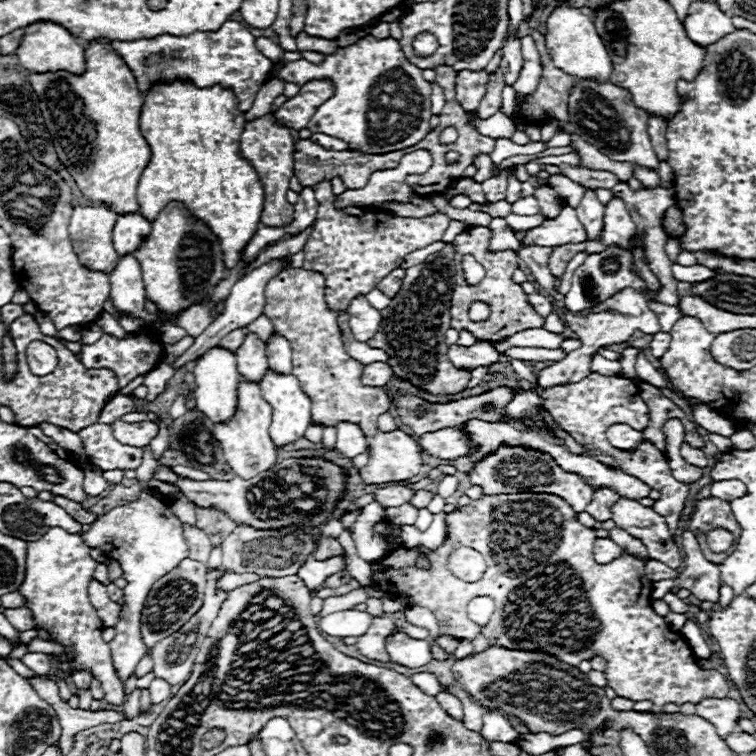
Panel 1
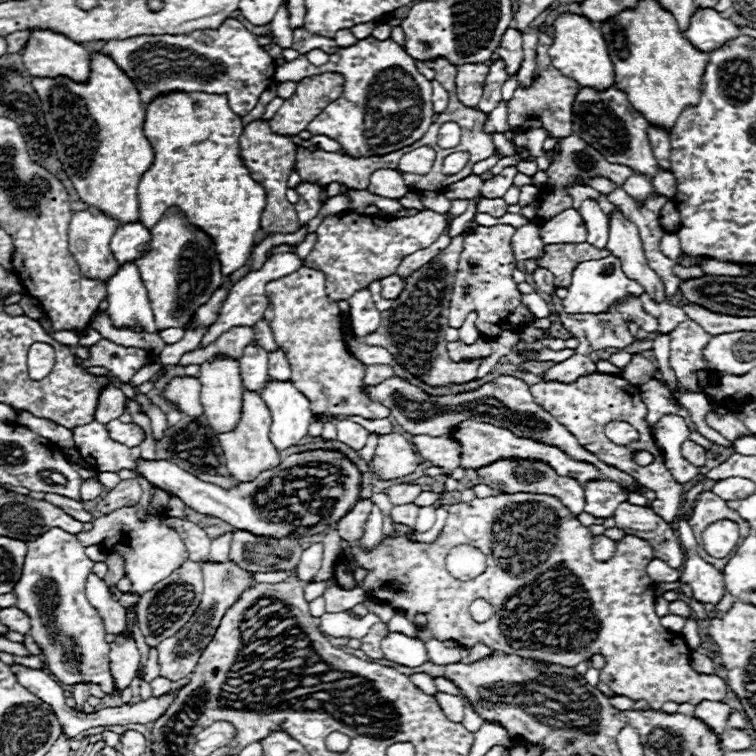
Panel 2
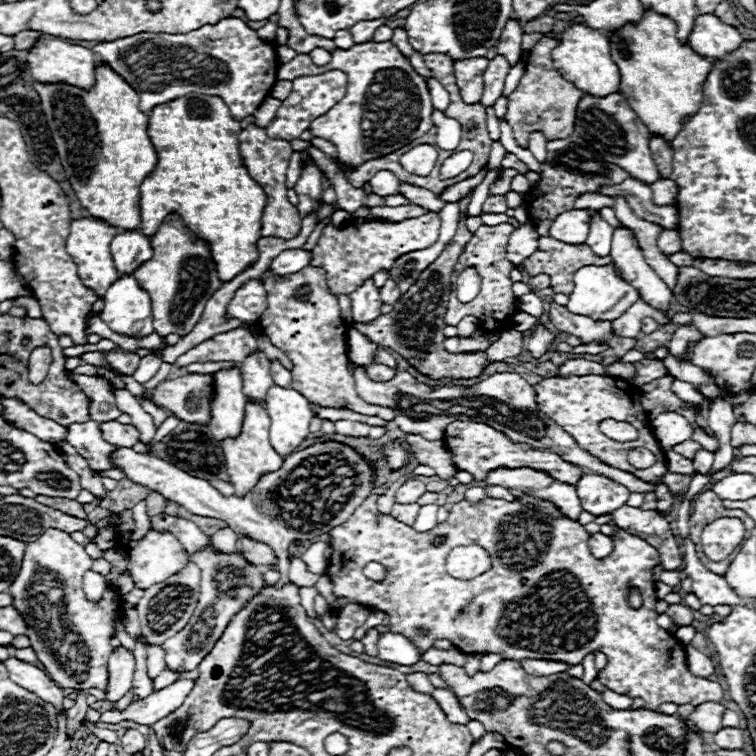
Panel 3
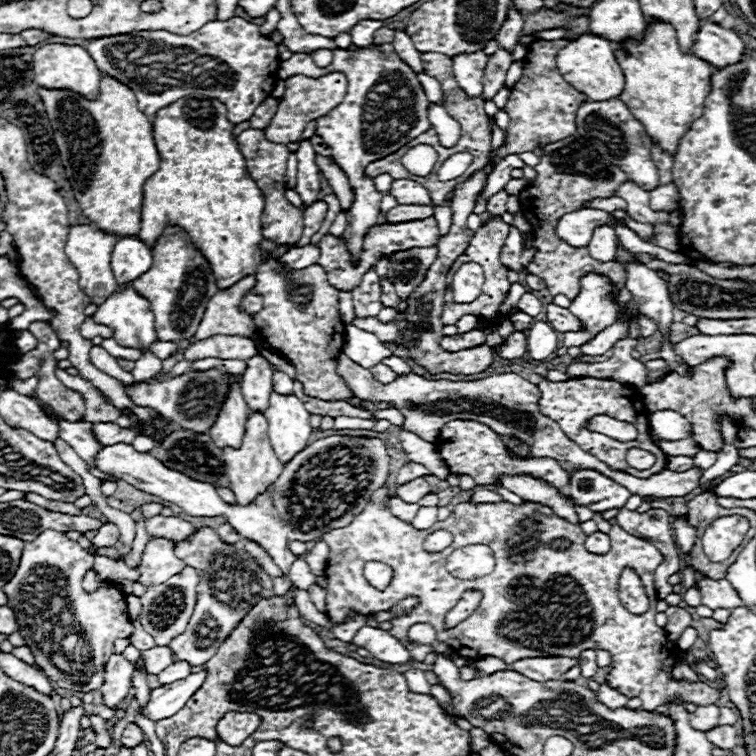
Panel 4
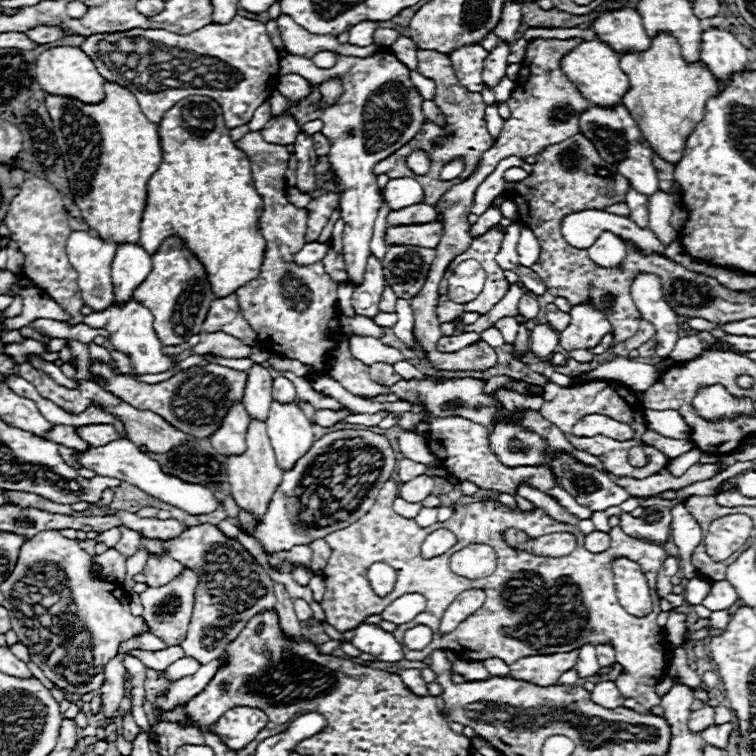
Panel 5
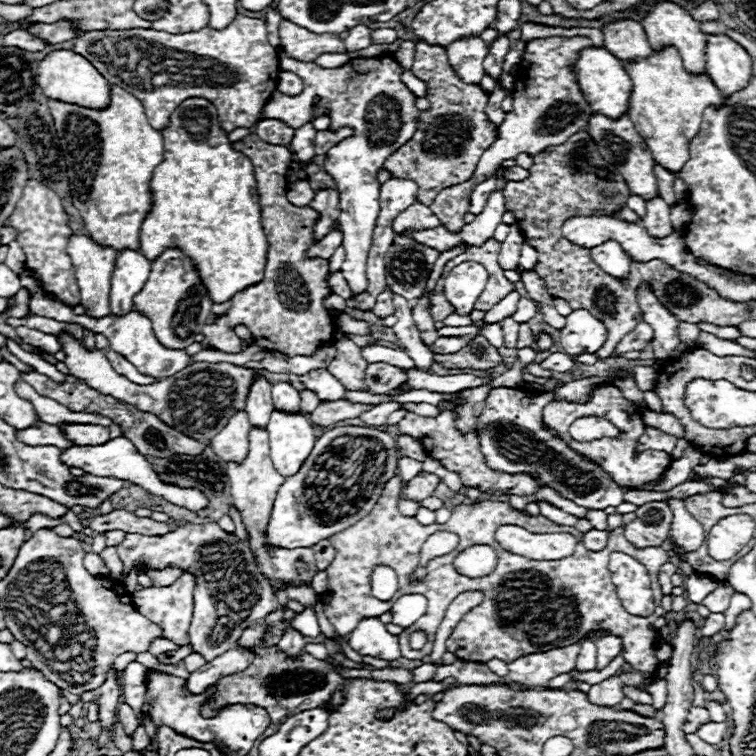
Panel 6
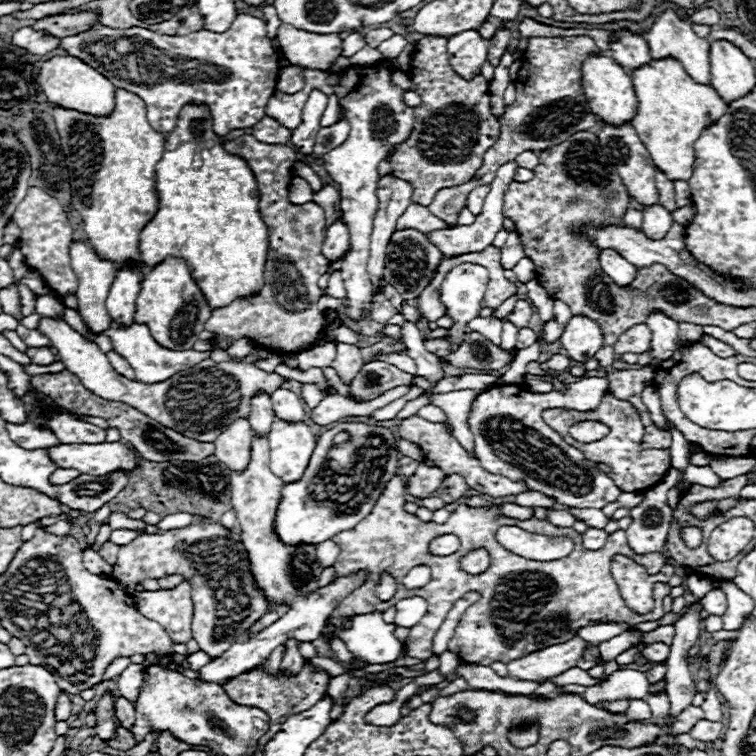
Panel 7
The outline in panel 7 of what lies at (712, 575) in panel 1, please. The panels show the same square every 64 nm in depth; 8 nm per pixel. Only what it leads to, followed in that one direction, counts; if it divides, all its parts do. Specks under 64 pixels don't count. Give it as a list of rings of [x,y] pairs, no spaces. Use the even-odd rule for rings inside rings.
[[[716,588],[716,590],[710,590],[710,592],[704,596],[702,604],[704,604],[704,610],[706,610],[708,614],[722,616],[722,614],[726,612],[726,596],[724,596],[724,592],[718,590],[718,588]]]

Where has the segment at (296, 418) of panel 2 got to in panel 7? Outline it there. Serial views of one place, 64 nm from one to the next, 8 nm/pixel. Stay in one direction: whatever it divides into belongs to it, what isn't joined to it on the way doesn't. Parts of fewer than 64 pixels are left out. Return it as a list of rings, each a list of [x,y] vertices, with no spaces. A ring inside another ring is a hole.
[[[274,418],[268,432],[270,466],[284,484],[302,478],[316,446],[316,436],[306,424],[288,424]]]

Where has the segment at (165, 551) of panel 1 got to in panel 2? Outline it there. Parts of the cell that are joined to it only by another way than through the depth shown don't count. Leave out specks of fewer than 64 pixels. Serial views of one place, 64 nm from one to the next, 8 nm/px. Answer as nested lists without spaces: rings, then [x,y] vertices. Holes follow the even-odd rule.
[[[126,506],[116,512],[110,512],[106,516],[100,516],[94,520],[94,528],[90,532],[78,532],[78,542],[82,546],[102,544],[110,552],[118,552],[126,560],[126,576],[132,582],[130,592],[144,594],[148,592],[156,582],[168,578],[182,562],[188,560],[188,552],[184,542],[180,540],[178,532],[168,528],[164,522],[164,516],[148,516],[146,522],[136,518],[136,508]],[[116,638],[116,642],[110,644],[110,646],[112,646],[112,650],[110,650],[110,670],[112,670],[116,692],[120,694],[124,688],[130,686],[130,682],[136,676],[140,652],[138,652],[132,638],[128,638],[128,640]]]

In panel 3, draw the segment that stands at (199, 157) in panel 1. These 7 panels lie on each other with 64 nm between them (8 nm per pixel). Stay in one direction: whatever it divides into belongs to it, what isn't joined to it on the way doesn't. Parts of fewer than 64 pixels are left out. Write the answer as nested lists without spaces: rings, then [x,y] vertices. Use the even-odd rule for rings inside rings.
[[[186,94],[168,104],[156,106],[150,112],[148,134],[158,154],[156,170],[140,186],[140,206],[142,206],[142,226],[144,234],[152,236],[156,226],[176,212],[190,230],[196,230],[208,246],[212,246],[212,258],[216,258],[216,270],[222,282],[230,282],[234,276],[250,268],[258,260],[258,240],[260,236],[260,218],[266,206],[266,194],[258,182],[254,182],[244,166],[244,160],[238,150],[240,122],[230,118],[228,106],[218,96],[200,96]]]

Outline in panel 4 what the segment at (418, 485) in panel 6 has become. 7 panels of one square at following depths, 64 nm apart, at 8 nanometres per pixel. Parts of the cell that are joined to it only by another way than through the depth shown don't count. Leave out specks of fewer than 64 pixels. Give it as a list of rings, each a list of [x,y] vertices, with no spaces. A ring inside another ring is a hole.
[[[424,478],[410,480],[410,482],[406,482],[406,484],[402,484],[402,486],[396,488],[396,496],[402,498],[404,502],[418,502],[426,494],[430,494],[430,484]]]

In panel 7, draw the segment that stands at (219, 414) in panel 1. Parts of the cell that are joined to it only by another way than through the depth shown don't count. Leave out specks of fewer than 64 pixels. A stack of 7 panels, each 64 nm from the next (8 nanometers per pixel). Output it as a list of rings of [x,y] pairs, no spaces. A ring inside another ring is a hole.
[[[240,418],[236,422],[232,422],[232,426],[228,426],[228,430],[224,430],[224,434],[220,434],[220,438],[214,440],[216,442],[216,458],[230,466],[230,470],[234,472],[242,472],[248,468],[250,462],[250,442],[252,442],[252,428],[248,424],[248,420]]]

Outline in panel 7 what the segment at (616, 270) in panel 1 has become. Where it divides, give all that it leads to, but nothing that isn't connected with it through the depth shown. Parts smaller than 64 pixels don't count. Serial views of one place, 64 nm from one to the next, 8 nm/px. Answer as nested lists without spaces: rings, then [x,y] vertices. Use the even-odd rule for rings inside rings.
[[[572,316],[560,342],[566,348],[570,360],[584,364],[586,358],[594,356],[600,350],[602,332],[590,318]]]

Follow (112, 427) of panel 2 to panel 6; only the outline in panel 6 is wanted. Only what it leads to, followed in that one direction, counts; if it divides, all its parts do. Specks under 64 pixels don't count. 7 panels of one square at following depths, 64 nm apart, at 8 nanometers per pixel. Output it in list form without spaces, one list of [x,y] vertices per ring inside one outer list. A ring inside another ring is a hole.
[[[60,424],[60,430],[64,430],[66,438],[72,438],[74,444],[100,444],[108,442],[110,430],[96,426],[96,424]]]

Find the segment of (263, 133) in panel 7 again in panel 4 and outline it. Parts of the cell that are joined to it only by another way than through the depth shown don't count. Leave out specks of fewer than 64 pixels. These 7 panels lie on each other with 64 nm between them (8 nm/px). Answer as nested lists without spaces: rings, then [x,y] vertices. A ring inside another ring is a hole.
[[[340,72],[326,74],[322,78],[306,78],[306,76],[290,76],[284,80],[284,98],[278,104],[276,114],[270,124],[264,128],[264,136],[270,142],[280,142],[280,144],[290,144],[298,142],[302,136],[302,130],[306,122],[324,116],[328,110],[338,106],[346,94],[346,76]]]

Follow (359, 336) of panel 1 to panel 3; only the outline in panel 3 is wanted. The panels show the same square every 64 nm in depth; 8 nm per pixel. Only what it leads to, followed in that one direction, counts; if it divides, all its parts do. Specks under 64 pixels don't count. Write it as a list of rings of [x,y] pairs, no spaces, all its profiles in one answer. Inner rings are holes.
[[[368,278],[358,290],[350,294],[352,300],[352,320],[354,322],[372,322],[380,316],[380,288],[374,286],[374,280]]]

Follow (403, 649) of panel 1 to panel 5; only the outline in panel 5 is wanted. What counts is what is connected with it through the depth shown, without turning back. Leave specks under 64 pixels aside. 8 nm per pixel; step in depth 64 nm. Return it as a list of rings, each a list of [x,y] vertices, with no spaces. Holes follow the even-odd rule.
[[[362,622],[354,630],[352,644],[360,652],[368,652],[368,654],[376,656],[382,662],[398,662],[398,660],[404,660],[402,646],[396,642],[394,634],[382,630],[378,624],[366,624],[366,622]]]

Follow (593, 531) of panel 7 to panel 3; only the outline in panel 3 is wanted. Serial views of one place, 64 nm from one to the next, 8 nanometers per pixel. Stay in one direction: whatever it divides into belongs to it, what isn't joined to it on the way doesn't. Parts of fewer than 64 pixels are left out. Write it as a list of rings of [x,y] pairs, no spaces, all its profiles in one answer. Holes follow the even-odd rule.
[[[598,532],[598,534],[592,534],[592,536],[590,536],[588,548],[590,548],[590,552],[592,552],[596,558],[606,558],[606,556],[612,552],[614,544],[612,544],[612,538],[610,538],[610,536]]]

